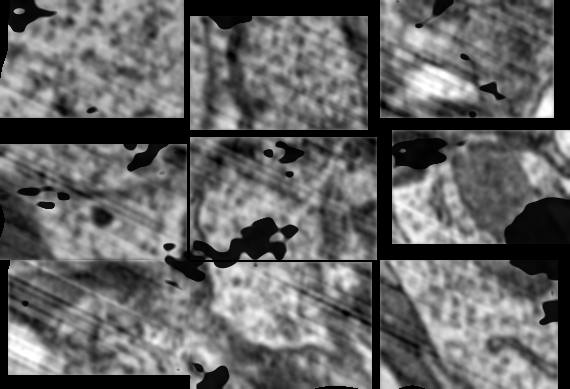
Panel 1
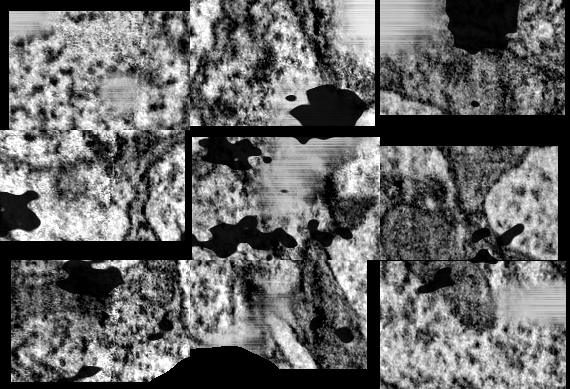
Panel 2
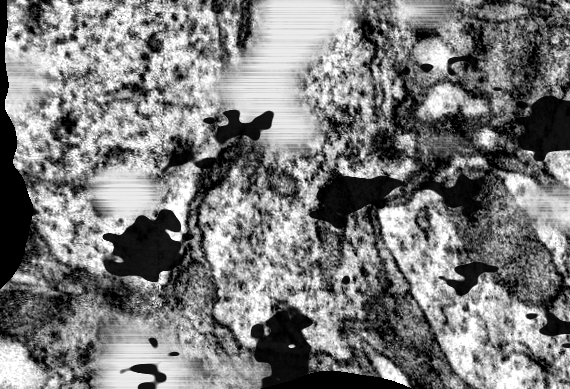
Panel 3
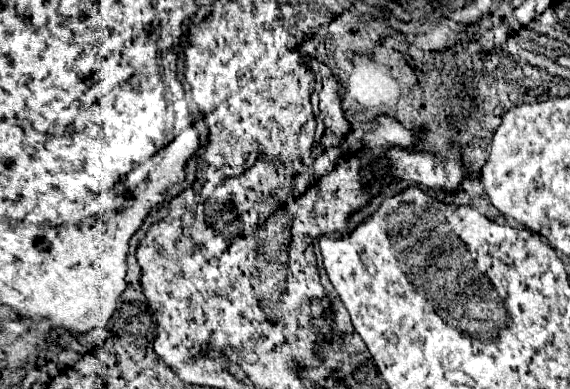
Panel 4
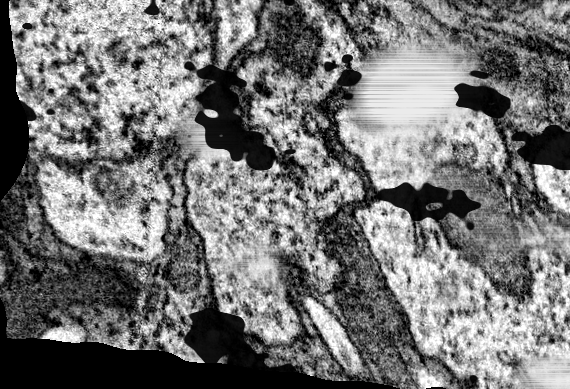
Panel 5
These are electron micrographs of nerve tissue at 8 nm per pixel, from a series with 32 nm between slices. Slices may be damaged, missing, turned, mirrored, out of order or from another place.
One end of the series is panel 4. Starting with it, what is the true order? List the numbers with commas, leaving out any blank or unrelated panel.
4, 3, 1, 2, 5

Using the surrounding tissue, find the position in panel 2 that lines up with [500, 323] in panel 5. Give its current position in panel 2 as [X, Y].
[459, 347]

